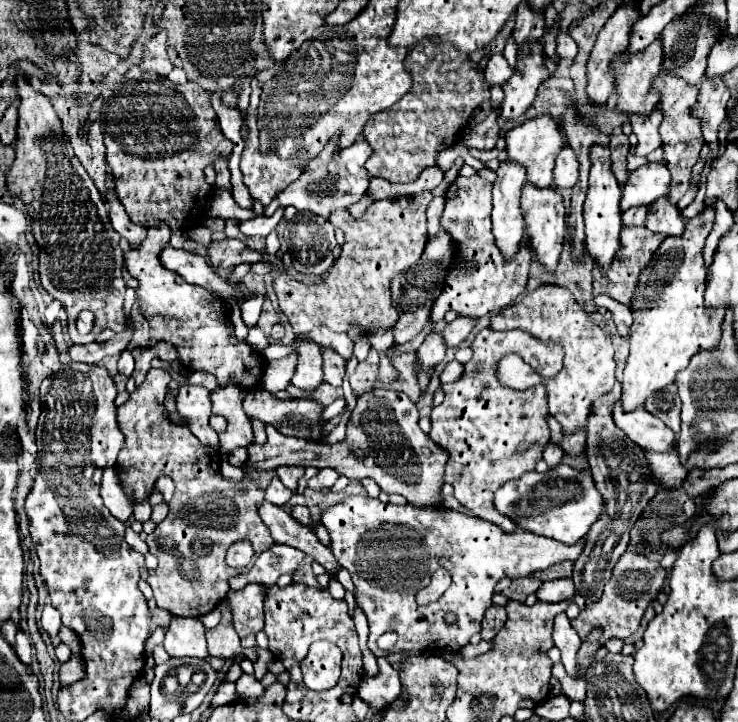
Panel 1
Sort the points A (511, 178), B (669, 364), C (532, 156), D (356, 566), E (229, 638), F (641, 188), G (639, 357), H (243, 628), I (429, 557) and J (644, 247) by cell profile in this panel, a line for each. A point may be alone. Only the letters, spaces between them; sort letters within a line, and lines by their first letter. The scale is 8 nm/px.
A
B G
C
D I
E
F
H
J

